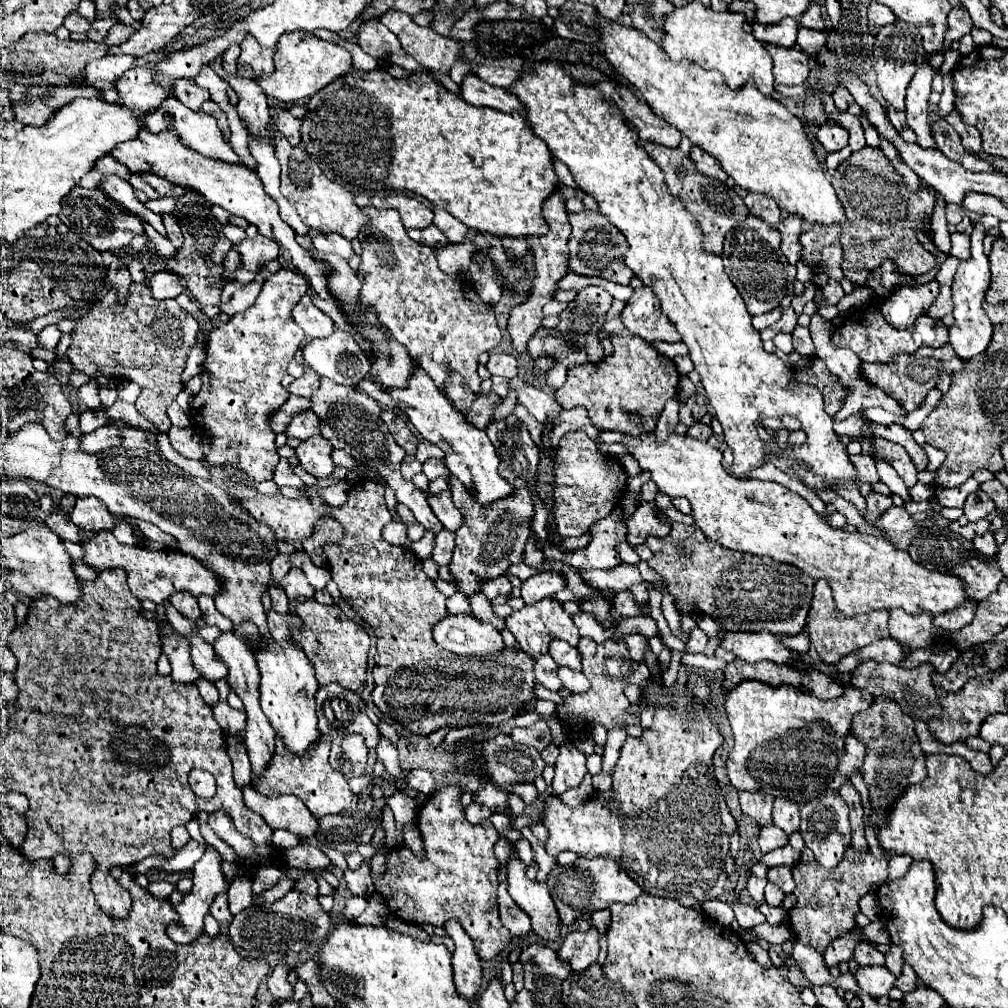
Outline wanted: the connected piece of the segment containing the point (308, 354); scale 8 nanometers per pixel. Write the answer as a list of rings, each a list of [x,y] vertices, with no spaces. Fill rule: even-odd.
[[[334,331],[326,339],[314,339],[302,351],[304,351],[304,361],[320,377],[328,377],[328,379],[342,383],[342,385],[358,385],[370,371],[370,361],[366,357],[366,353],[358,347],[358,343],[346,331]]]

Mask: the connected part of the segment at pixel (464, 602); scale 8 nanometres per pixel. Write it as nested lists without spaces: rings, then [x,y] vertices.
[[[456,593],[454,597],[450,597],[446,601],[446,607],[448,607],[448,613],[466,613],[466,615],[472,615],[468,599],[464,595],[460,595],[460,593]]]

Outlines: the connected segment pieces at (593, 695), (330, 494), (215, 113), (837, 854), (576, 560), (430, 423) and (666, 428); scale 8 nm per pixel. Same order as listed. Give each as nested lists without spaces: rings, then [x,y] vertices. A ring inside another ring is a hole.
[[[580,637],[578,643],[578,651],[582,655],[582,673],[586,675],[586,679],[590,681],[590,689],[582,695],[574,695],[574,697],[564,697],[564,703],[556,705],[556,711],[560,715],[582,715],[586,723],[592,725],[602,725],[606,731],[612,729],[624,729],[626,723],[624,719],[628,717],[628,709],[630,709],[630,701],[624,695],[624,687],[626,685],[638,685],[638,687],[646,687],[648,679],[650,679],[650,671],[644,665],[638,665],[632,661],[628,649],[624,643],[616,643],[614,639],[596,643],[588,637]]]
[[[340,481],[340,483],[334,483],[334,485],[322,489],[322,491],[318,491],[318,489],[312,487],[312,489],[308,491],[308,495],[310,495],[310,497],[320,495],[328,505],[340,507],[344,501],[348,501],[348,485],[346,485],[344,481]]]
[[[210,99],[210,101],[206,101],[206,103],[202,105],[202,111],[204,111],[204,113],[208,113],[208,115],[212,115],[216,121],[220,121],[220,125],[222,125],[222,133],[224,133],[224,137],[228,139],[228,137],[230,137],[230,129],[228,129],[226,113],[220,109],[220,105],[218,105],[218,103],[214,103],[214,101]]]
[[[838,793],[820,795],[818,799],[812,799],[810,803],[806,803],[802,807],[802,811],[800,811],[800,835],[806,843],[806,847],[814,851],[816,861],[820,861],[820,865],[824,869],[830,871],[832,867],[836,867],[836,863],[840,863],[840,859],[844,857],[844,853],[850,847],[850,821],[848,821],[848,807],[840,799]]]
[[[616,505],[608,517],[598,519],[588,529],[590,543],[582,549],[562,553],[554,547],[544,547],[546,559],[558,559],[580,569],[614,569],[622,563],[616,545],[626,541],[626,517],[622,505]]]
[[[418,363],[416,371],[412,373],[412,379],[408,379],[408,387],[402,387],[400,391],[388,391],[388,387],[380,389],[396,401],[398,409],[408,415],[410,423],[426,441],[438,445],[444,451],[444,463],[448,471],[454,477],[458,477],[464,483],[464,487],[468,487],[468,491],[472,491],[474,499],[478,499],[480,505],[492,505],[494,501],[514,495],[514,487],[496,473],[498,455],[486,431],[476,429],[464,415],[456,415],[456,411],[452,411],[452,403],[448,403],[448,397],[442,391],[438,391],[438,387]]]
[[[672,399],[672,401],[666,403],[664,411],[662,411],[660,417],[658,417],[658,425],[656,425],[656,429],[654,429],[656,439],[668,439],[668,435],[670,435],[670,433],[674,431],[674,427],[676,427],[676,423],[678,423],[678,401]]]

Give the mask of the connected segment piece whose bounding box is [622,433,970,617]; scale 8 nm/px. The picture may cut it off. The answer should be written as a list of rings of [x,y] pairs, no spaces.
[[[644,433],[640,437],[626,435],[622,441],[630,455],[634,455],[642,469],[652,473],[652,481],[656,481],[658,489],[670,497],[686,497],[692,505],[692,517],[696,525],[704,531],[704,535],[718,545],[758,557],[770,557],[778,563],[788,563],[810,575],[814,581],[828,581],[832,589],[832,597],[836,607],[852,617],[860,613],[870,613],[876,609],[904,609],[910,615],[930,613],[940,615],[952,609],[962,607],[968,599],[964,581],[954,579],[954,575],[944,575],[940,571],[930,571],[922,563],[910,559],[906,551],[892,547],[890,541],[874,537],[874,535],[860,535],[848,533],[844,529],[832,529],[826,519],[812,511],[812,507],[794,491],[782,487],[780,483],[770,481],[756,481],[756,479],[736,479],[728,475],[722,467],[722,453],[708,443],[690,439],[686,435],[672,433],[668,441],[660,443],[654,439],[652,433]]]

